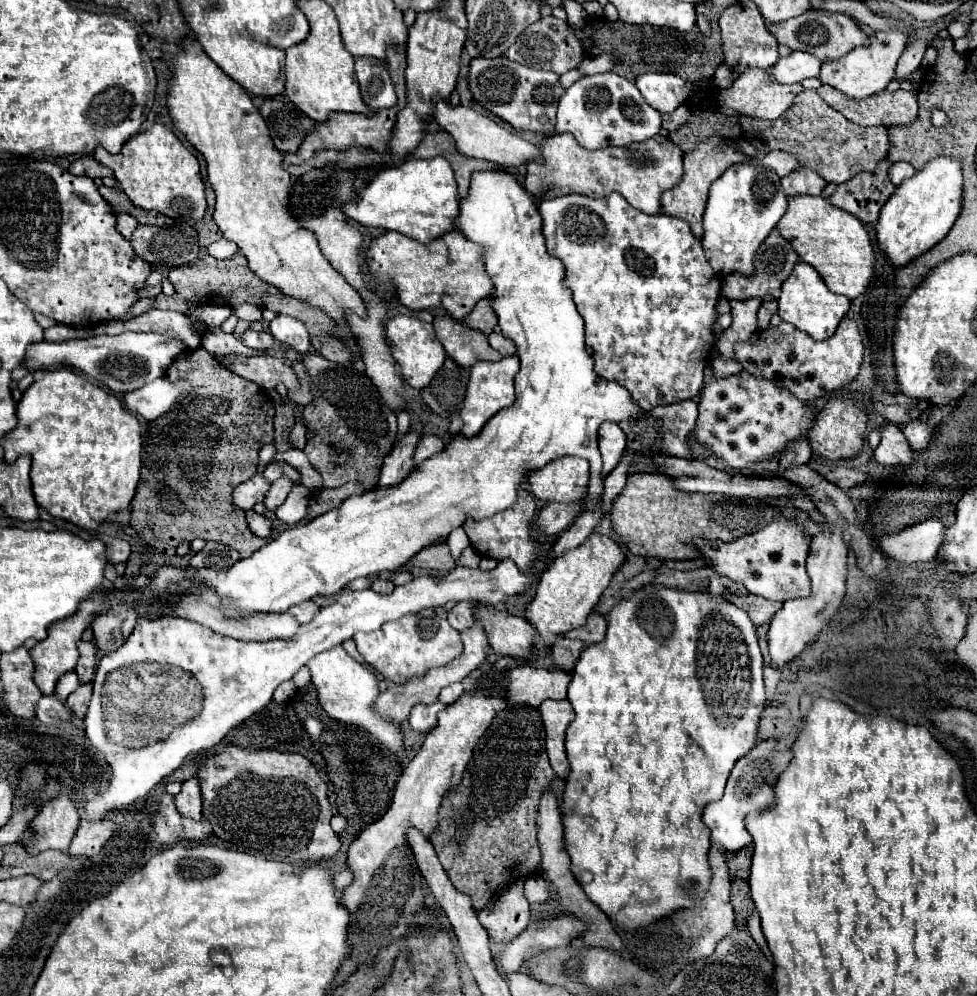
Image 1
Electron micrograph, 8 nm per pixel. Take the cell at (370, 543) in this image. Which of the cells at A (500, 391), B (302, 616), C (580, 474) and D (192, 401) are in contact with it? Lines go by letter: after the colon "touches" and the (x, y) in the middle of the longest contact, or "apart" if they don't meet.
A: touches (500, 409)
B: touches (300, 603)
C: touches (562, 457)
D: touches (259, 548)

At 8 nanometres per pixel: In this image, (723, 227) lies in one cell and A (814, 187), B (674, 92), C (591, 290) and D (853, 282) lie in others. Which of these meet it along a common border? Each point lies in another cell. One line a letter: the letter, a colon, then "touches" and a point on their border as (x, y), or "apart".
A: touches (782, 189)
B: apart
C: touches (708, 261)
D: touches (783, 214)

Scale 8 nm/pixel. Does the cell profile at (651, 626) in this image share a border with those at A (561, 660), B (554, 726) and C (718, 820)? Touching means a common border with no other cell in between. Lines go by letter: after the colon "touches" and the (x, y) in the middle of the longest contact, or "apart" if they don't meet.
A: touches (577, 658)
B: touches (565, 736)
C: touches (722, 795)

